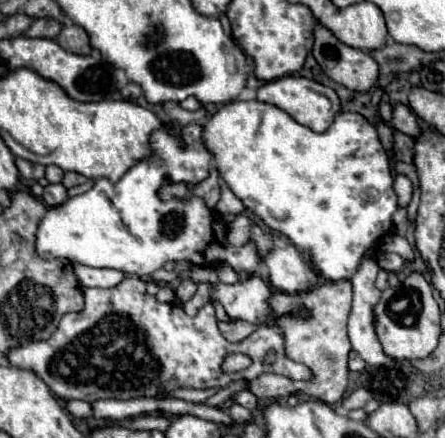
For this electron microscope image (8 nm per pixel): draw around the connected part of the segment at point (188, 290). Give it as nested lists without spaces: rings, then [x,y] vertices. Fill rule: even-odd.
[[[187,278],[187,280],[183,280],[183,282],[177,286],[175,294],[177,294],[177,298],[179,298],[181,302],[187,302],[187,300],[195,294],[195,290],[197,290],[197,284]]]

